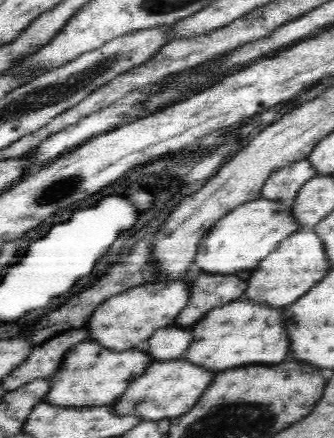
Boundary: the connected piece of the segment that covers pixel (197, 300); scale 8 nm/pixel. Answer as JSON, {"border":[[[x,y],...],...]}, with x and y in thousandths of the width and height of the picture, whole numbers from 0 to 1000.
{"border":[[[584,616],[557,632],[569,655],[569,685],[524,724],[524,744],[569,749],[593,731],[608,731],[635,703],[713,685],[737,667],[737,644],[704,626],[611,623]]]}

